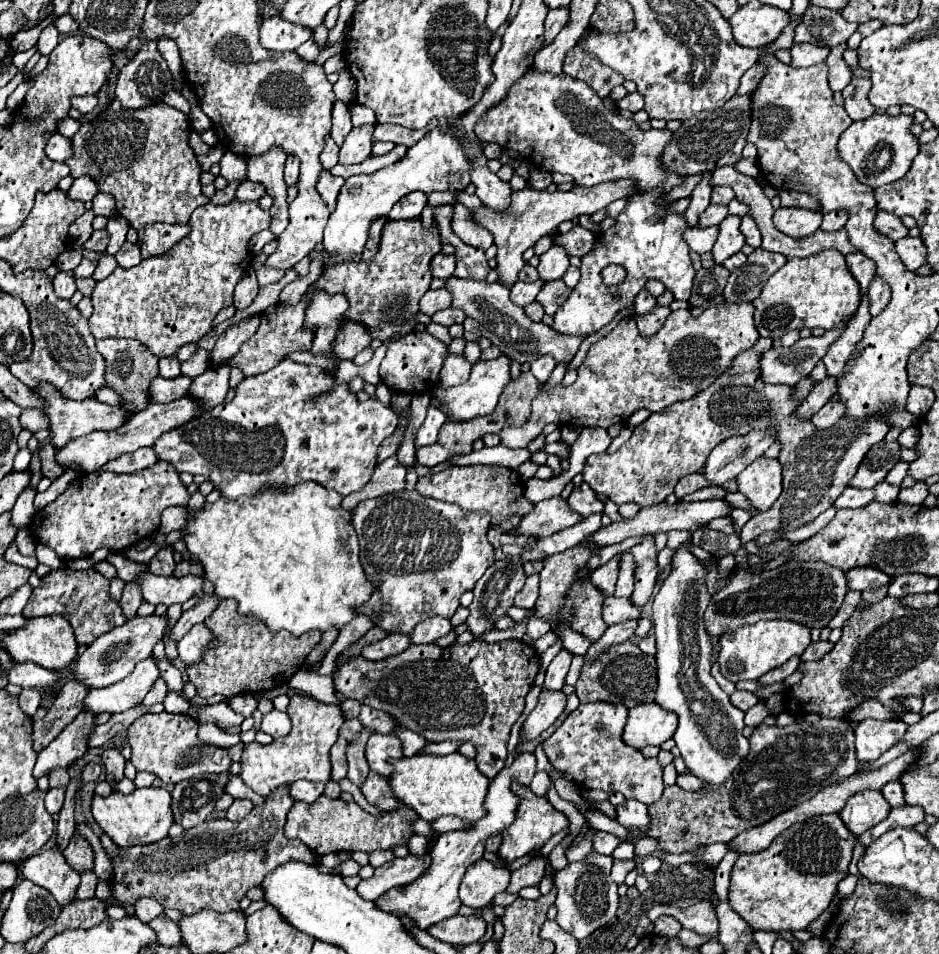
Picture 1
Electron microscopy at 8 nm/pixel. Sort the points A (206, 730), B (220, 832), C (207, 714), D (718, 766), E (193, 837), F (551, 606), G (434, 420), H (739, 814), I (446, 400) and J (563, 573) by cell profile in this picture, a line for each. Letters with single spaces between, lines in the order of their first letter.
A
B E
C
D
F J
G
H
I

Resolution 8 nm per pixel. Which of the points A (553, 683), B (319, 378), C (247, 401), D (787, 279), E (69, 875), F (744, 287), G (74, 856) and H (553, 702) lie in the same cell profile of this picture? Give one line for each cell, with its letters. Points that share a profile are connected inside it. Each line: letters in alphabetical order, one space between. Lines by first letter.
A
B C
D
E
F
G
H

